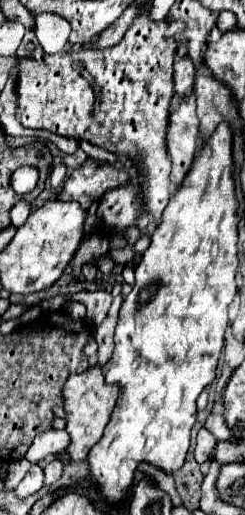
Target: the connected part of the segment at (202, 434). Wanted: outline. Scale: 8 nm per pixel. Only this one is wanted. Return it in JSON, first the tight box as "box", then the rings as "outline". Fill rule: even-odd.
{"box":[194,428,216,464],"outline":[[[200,428],[198,438],[196,438],[196,448],[194,448],[194,458],[196,458],[198,464],[202,464],[202,462],[208,460],[214,444],[216,444],[216,438],[206,428]]]}

